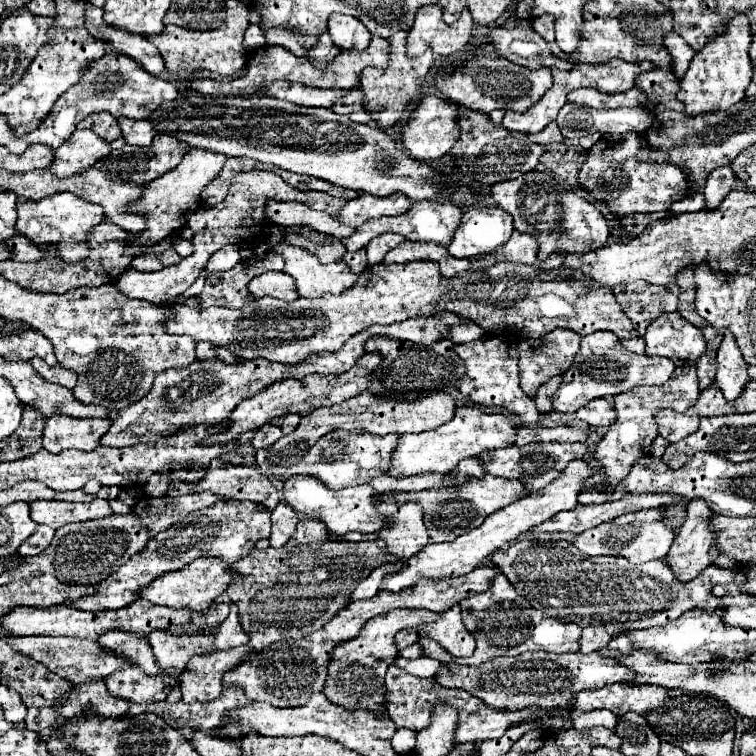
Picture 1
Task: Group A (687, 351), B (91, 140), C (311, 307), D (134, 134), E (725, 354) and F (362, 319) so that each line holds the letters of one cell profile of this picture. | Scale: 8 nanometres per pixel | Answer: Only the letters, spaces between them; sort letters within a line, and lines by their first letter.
A
B
C F
D
E

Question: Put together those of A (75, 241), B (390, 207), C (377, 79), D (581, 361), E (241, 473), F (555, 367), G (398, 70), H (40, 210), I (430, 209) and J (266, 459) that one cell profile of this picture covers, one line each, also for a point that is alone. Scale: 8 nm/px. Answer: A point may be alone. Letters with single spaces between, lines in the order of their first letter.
A H
B
C G
D
E
F
I
J

